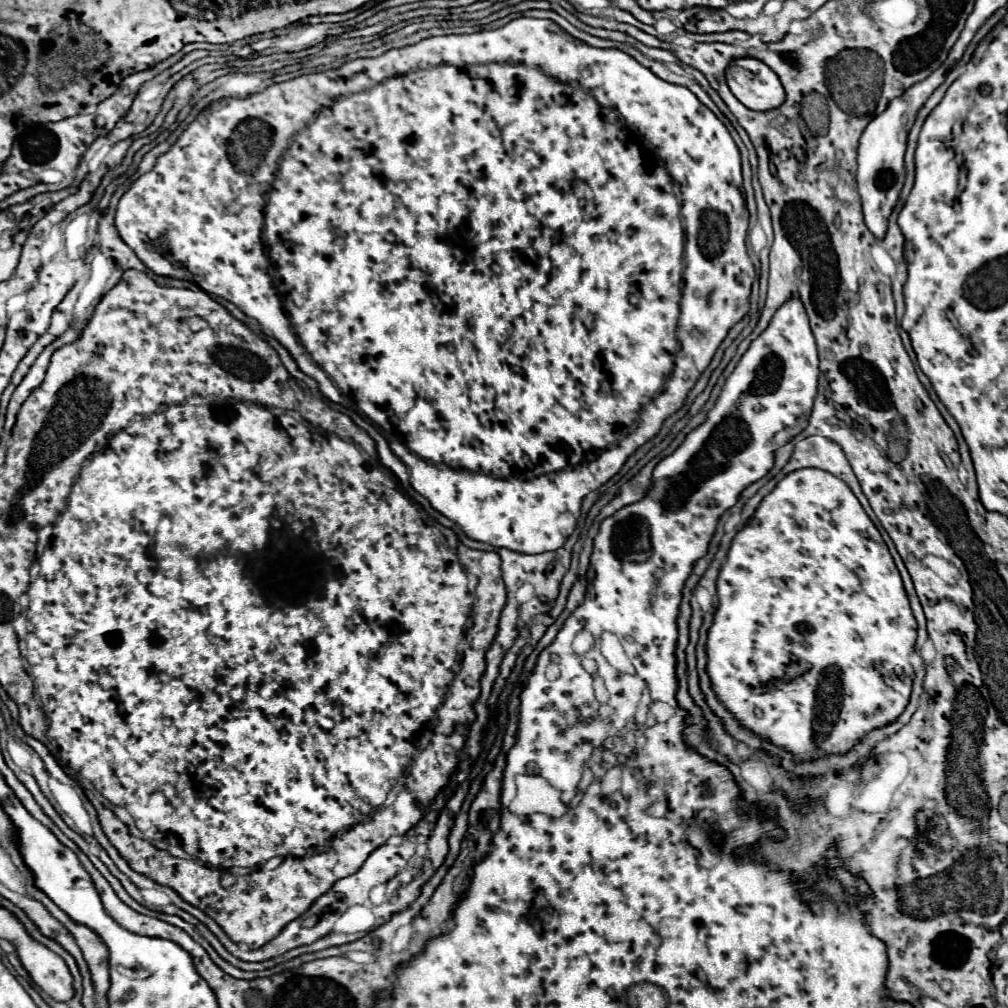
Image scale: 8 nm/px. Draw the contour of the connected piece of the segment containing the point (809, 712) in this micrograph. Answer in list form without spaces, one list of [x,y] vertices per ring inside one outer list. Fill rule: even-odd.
[[[819,468],[795,470],[787,474],[775,486],[775,490],[761,500],[753,518],[747,522],[743,530],[737,532],[737,536],[731,542],[727,560],[721,566],[717,578],[717,598],[719,598],[719,606],[713,616],[713,624],[707,632],[707,674],[711,686],[719,696],[719,700],[725,704],[725,708],[735,716],[735,720],[741,726],[759,734],[763,740],[783,748],[785,752],[793,754],[795,762],[809,762],[827,754],[837,754],[837,756],[847,754],[869,732],[897,720],[905,710],[905,706],[909,704],[911,684],[915,676],[909,658],[911,652],[915,650],[917,622],[913,618],[899,570],[887,550],[887,544],[883,542],[871,518],[861,508],[851,488],[843,480],[835,478],[833,474]]]

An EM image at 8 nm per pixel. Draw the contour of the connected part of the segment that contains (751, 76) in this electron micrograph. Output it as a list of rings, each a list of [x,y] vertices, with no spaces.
[[[733,60],[725,70],[725,78],[733,96],[749,110],[775,110],[785,102],[785,90],[777,74],[761,60]]]

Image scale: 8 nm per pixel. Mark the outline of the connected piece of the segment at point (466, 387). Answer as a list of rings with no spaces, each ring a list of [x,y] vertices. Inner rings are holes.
[[[521,16],[521,18],[515,18],[515,20],[511,20],[511,22],[509,22],[509,24],[505,24],[505,26],[501,26],[501,28],[497,28],[497,30],[481,30],[481,32],[475,32],[475,34],[463,34],[463,36],[437,36],[437,38],[427,38],[427,40],[421,40],[421,42],[417,42],[417,44],[413,44],[413,46],[405,46],[405,48],[399,48],[399,50],[389,50],[389,52],[385,52],[385,54],[383,54],[383,56],[377,56],[377,58],[359,58],[359,60],[351,60],[351,62],[345,62],[345,64],[343,64],[343,66],[341,66],[341,68],[337,68],[337,70],[329,70],[329,72],[317,72],[317,74],[307,74],[307,76],[299,76],[299,78],[293,78],[293,80],[289,80],[289,82],[281,82],[281,84],[273,84],[273,86],[269,86],[269,88],[265,88],[265,90],[263,90],[263,92],[259,92],[259,94],[253,94],[253,96],[247,96],[247,98],[243,98],[243,100],[239,100],[239,98],[221,98],[221,100],[217,100],[217,102],[213,102],[213,104],[209,104],[209,106],[207,106],[207,108],[205,108],[205,110],[203,110],[203,112],[201,112],[201,114],[199,114],[199,116],[197,116],[197,118],[195,118],[195,122],[191,122],[191,124],[189,124],[189,128],[187,128],[187,130],[185,130],[185,132],[183,132],[183,134],[181,134],[181,136],[179,136],[179,140],[177,140],[177,142],[175,142],[175,144],[173,144],[173,146],[171,146],[171,150],[169,150],[169,152],[167,152],[167,154],[163,154],[163,156],[159,156],[159,158],[157,158],[157,164],[155,164],[155,168],[153,168],[153,170],[151,170],[151,172],[147,172],[147,174],[143,174],[143,176],[141,176],[141,178],[139,178],[139,180],[135,180],[135,182],[133,182],[133,186],[131,186],[131,188],[129,188],[129,190],[127,190],[127,192],[125,192],[125,194],[123,194],[123,198],[121,198],[121,200],[119,200],[119,206],[117,206],[117,216],[115,216],[115,228],[117,228],[117,232],[119,232],[119,236],[121,236],[121,240],[123,240],[123,242],[125,242],[125,244],[127,244],[127,246],[129,246],[129,248],[131,248],[131,250],[133,250],[133,252],[135,252],[135,254],[137,254],[137,256],[171,256],[171,260],[173,260],[173,262],[175,262],[175,264],[179,264],[179,266],[183,266],[183,268],[187,268],[187,270],[189,270],[189,272],[191,272],[191,274],[193,274],[193,276],[195,276],[195,278],[197,278],[197,284],[199,284],[199,286],[201,286],[201,288],[203,288],[203,290],[205,290],[205,292],[207,292],[207,294],[213,294],[213,296],[221,296],[221,298],[225,298],[225,300],[229,300],[229,302],[233,302],[233,304],[235,304],[235,306],[237,306],[237,308],[241,308],[241,310],[243,310],[243,314],[245,314],[245,316],[249,316],[249,318],[255,318],[255,320],[257,320],[257,322],[259,322],[259,324],[261,324],[261,328],[263,328],[263,330],[265,330],[265,334],[269,334],[269,336],[273,336],[273,338],[277,338],[277,340],[279,340],[279,342],[281,342],[281,344],[283,344],[283,346],[285,346],[285,348],[287,348],[287,350],[289,350],[289,354],[291,354],[291,356],[293,356],[293,358],[295,358],[295,362],[297,362],[297,366],[299,366],[299,370],[301,370],[301,372],[305,372],[305,374],[307,374],[307,376],[311,376],[311,378],[313,378],[313,380],[317,380],[317,384],[319,384],[319,390],[321,390],[321,392],[323,392],[323,394],[325,394],[325,396],[327,396],[327,398],[329,398],[329,400],[331,400],[331,402],[337,402],[337,404],[341,404],[341,394],[343,394],[343,398],[347,398],[347,400],[349,400],[349,402],[351,402],[351,404],[353,404],[353,406],[355,406],[355,408],[357,408],[357,410],[359,410],[359,412],[361,412],[361,414],[365,414],[365,416],[367,416],[367,418],[369,418],[369,420],[373,420],[373,422],[375,422],[375,424],[379,424],[379,426],[381,426],[381,422],[395,422],[395,428],[397,428],[397,432],[399,432],[399,434],[397,434],[397,436],[399,436],[399,438],[393,438],[393,440],[401,440],[401,442],[393,442],[393,444],[391,444],[391,450],[393,450],[393,452],[395,452],[395,456],[399,456],[399,458],[401,458],[401,462],[405,462],[405,466],[409,466],[409,474],[411,474],[411,486],[413,486],[413,488],[415,488],[415,490],[417,490],[417,492],[419,492],[419,494],[421,494],[421,496],[425,496],[425,498],[427,498],[427,500],[429,500],[429,502],[431,502],[431,506],[433,506],[433,508],[435,508],[435,510],[439,510],[439,512],[441,512],[441,514],[443,514],[443,516],[447,516],[447,518],[449,518],[449,520],[453,520],[453,522],[457,522],[457,524],[459,524],[459,526],[461,526],[461,530],[463,530],[463,532],[465,532],[465,534],[467,534],[467,536],[469,536],[469,538],[471,538],[471,540],[477,540],[477,542],[487,542],[487,544],[491,544],[491,546],[497,546],[497,548],[507,548],[507,550],[513,550],[513,552],[521,552],[521,554],[541,554],[541,552],[549,552],[549,550],[557,550],[557,548],[561,548],[561,544],[565,544],[565,540],[567,540],[567,538],[569,538],[569,536],[571,536],[571,534],[573,534],[573,530],[575,530],[575,526],[577,526],[577,520],[579,520],[579,514],[581,514],[581,500],[583,500],[583,496],[587,496],[587,494],[589,494],[589,492],[593,492],[593,490],[597,490],[597,488],[601,488],[601,486],[603,486],[603,484],[605,484],[605,482],[607,482],[607,480],[609,480],[609,478],[611,478],[611,476],[615,476],[615,474],[617,474],[617,472],[619,472],[619,470],[621,470],[621,466],[623,466],[623,464],[625,464],[625,460],[627,460],[627,458],[629,458],[629,456],[631,456],[631,454],[633,454],[633,452],[635,452],[635,450],[637,450],[637,448],[639,448],[639,446],[643,446],[643,444],[645,444],[645,442],[647,442],[647,440],[651,440],[651,438],[653,438],[653,436],[655,436],[655,434],[657,434],[657,432],[659,432],[659,428],[661,428],[661,424],[663,424],[663,422],[665,422],[665,418],[669,418],[669,416],[671,416],[671,414],[673,414],[673,412],[677,412],[677,410],[679,410],[679,408],[681,408],[681,406],[683,406],[683,402],[685,402],[685,398],[687,398],[687,392],[689,392],[689,390],[691,390],[691,388],[693,388],[693,386],[695,386],[695,382],[697,382],[697,380],[699,380],[699,376],[701,376],[701,372],[703,372],[703,370],[705,370],[705,368],[707,368],[707,366],[709,366],[709,362],[711,362],[711,358],[713,358],[713,354],[715,354],[715,350],[717,350],[717,348],[719,348],[719,344],[721,344],[721,342],[723,342],[723,338],[725,338],[725,336],[727,336],[727,332],[729,332],[729,330],[731,330],[731,328],[733,328],[733,326],[735,326],[735,324],[737,324],[737,322],[739,322],[739,320],[741,320],[741,318],[743,318],[743,316],[745,316],[745,314],[747,314],[747,312],[749,312],[749,294],[751,294],[751,284],[753,284],[753,280],[755,280],[755,266],[753,266],[753,262],[751,262],[751,260],[750,260],[750,257],[749,257],[749,254],[748,254],[748,251],[747,251],[747,246],[745,246],[745,238],[747,238],[747,233],[748,233],[748,226],[749,226],[749,212],[748,212],[748,210],[747,210],[747,208],[746,208],[746,205],[745,205],[745,198],[744,198],[744,196],[743,196],[743,192],[742,192],[742,182],[743,182],[743,178],[742,178],[742,167],[741,167],[741,158],[739,158],[739,148],[737,148],[737,144],[735,144],[735,142],[733,142],[733,138],[731,138],[731,134],[729,134],[729,130],[727,130],[727,128],[725,128],[725,124],[723,124],[723,122],[721,122],[721,120],[719,120],[719,118],[717,118],[717,116],[715,116],[715,114],[713,114],[713,112],[711,112],[711,110],[709,110],[709,108],[707,108],[707,106],[705,106],[705,104],[701,104],[701,102],[699,102],[699,100],[697,100],[697,96],[695,96],[695,94],[693,94],[693,92],[691,92],[691,90],[687,90],[687,88],[683,88],[683,86],[677,86],[677,84],[669,84],[669,82],[665,82],[665,80],[661,80],[661,78],[659,78],[659,76],[655,76],[655,74],[653,74],[653,72],[651,72],[651,70],[647,70],[647,68],[645,68],[645,66],[641,66],[641,64],[639,64],[639,62],[637,62],[637,60],[633,60],[633,58],[631,58],[631,56],[627,56],[627,54],[625,54],[625,52],[621,52],[621,50],[615,50],[615,48],[609,48],[609,50],[603,50],[603,48],[593,48],[593,46],[589,46],[589,44],[585,44],[585,42],[581,42],[581,40],[575,40],[575,38],[573,38],[573,36],[569,36],[569,34],[567,34],[567,32],[565,32],[565,30],[561,30],[561,28],[559,28],[559,26],[557,26],[557,24],[555,24],[555,22],[551,22],[551,20],[537,20],[537,18],[525,18],[525,16]],[[619,114],[621,114],[621,116],[623,116],[623,118],[625,118],[625,122],[627,122],[627,124],[629,124],[629,126],[633,126],[633,128],[637,128],[637,130],[639,130],[639,132],[641,132],[641,134],[643,134],[643,138],[645,138],[645,140],[649,140],[649,142],[651,142],[651,144],[653,144],[653,148],[655,148],[655,150],[657,150],[657,154],[659,154],[659,156],[657,156],[657,154],[655,154],[655,152],[653,152],[653,150],[651,150],[651,148],[649,148],[649,146],[647,146],[647,144],[645,144],[645,142],[643,142],[643,140],[639,140],[639,138],[635,138],[635,136],[633,136],[633,134],[631,134],[631,130],[629,130],[629,128],[627,128],[627,126],[625,126],[625,122],[623,122],[623,120],[621,120],[621,116],[619,116]],[[527,152],[533,152],[533,154],[535,154],[535,158],[531,158],[531,160],[529,160],[529,162],[525,162],[525,158],[527,158]],[[671,178],[673,178],[673,182],[675,182],[675,184],[677,184],[677,186],[679,186],[679,190],[681,190],[681,215],[680,215],[680,218],[679,218],[679,202],[677,202],[677,198],[675,198],[675,192],[673,192],[673,182],[671,182]],[[561,380],[579,380],[579,384],[571,384],[571,386],[569,386],[569,384],[559,384],[559,382],[561,382]],[[655,394],[659,394],[659,396],[657,396],[657,398],[655,398],[655,404],[653,404],[653,410],[649,410],[649,408],[647,408],[647,410],[641,410],[641,406],[643,406],[643,402],[647,402],[647,400],[651,400],[651,398],[653,398],[653,396],[655,396]]]

